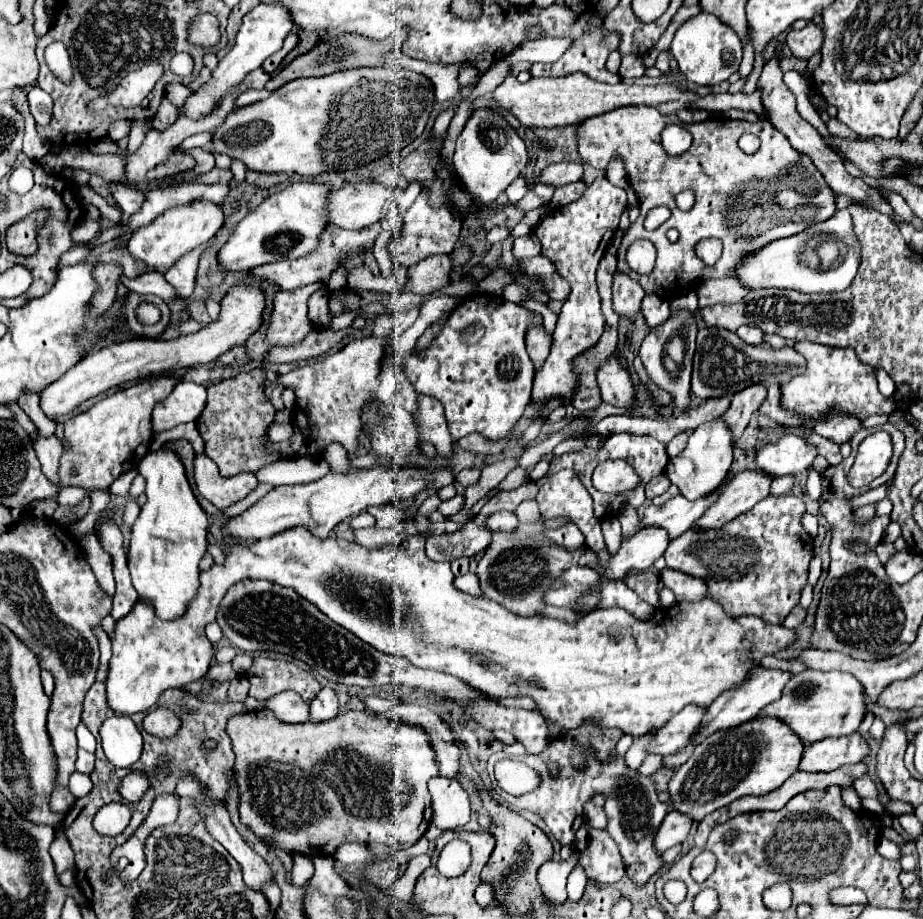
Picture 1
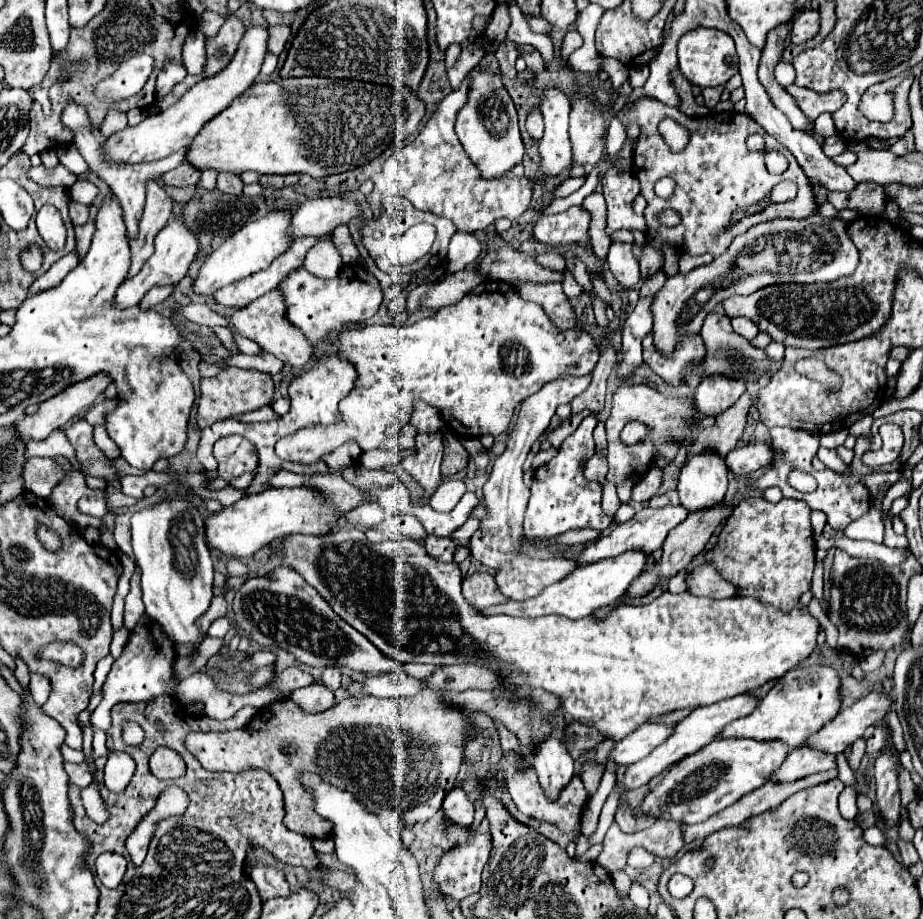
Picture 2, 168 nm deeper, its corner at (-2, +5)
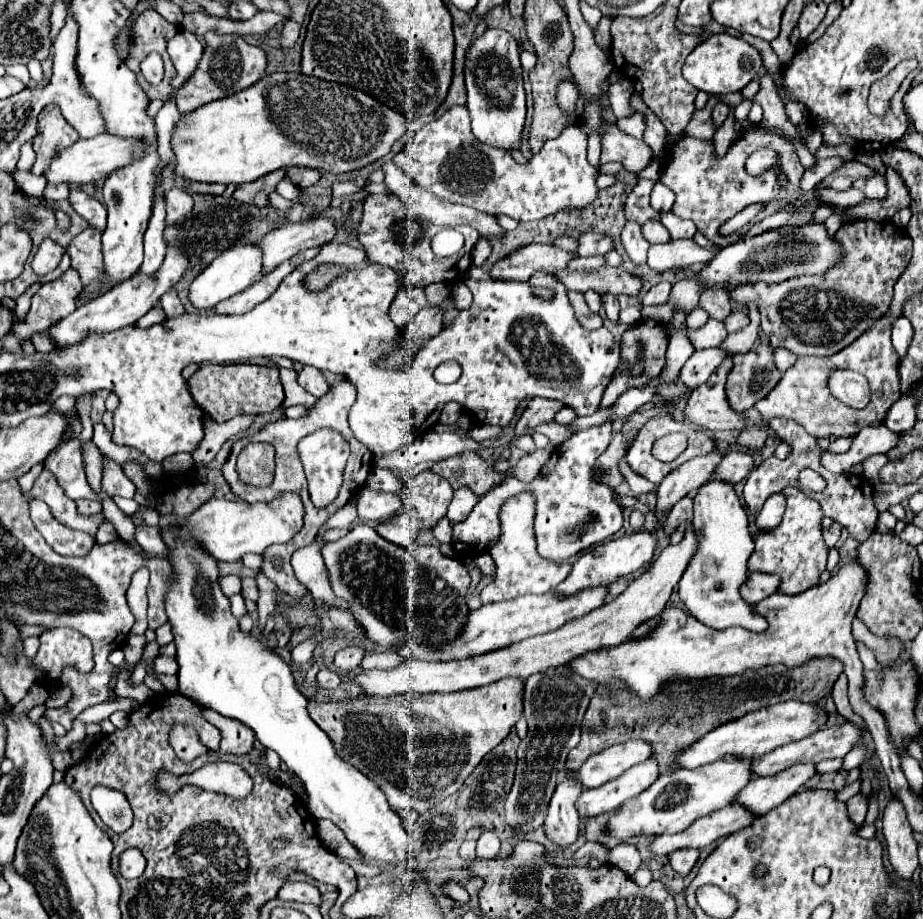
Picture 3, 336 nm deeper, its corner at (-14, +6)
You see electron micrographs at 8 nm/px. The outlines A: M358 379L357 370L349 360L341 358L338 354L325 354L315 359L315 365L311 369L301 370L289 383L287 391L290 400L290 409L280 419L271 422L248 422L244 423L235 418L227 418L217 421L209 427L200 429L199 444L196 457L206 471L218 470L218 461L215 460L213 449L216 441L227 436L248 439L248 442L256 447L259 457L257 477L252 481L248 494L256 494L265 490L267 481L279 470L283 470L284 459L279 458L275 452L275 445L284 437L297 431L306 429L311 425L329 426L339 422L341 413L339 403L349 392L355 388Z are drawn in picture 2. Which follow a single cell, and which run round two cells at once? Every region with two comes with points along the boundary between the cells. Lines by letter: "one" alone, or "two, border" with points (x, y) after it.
A: one

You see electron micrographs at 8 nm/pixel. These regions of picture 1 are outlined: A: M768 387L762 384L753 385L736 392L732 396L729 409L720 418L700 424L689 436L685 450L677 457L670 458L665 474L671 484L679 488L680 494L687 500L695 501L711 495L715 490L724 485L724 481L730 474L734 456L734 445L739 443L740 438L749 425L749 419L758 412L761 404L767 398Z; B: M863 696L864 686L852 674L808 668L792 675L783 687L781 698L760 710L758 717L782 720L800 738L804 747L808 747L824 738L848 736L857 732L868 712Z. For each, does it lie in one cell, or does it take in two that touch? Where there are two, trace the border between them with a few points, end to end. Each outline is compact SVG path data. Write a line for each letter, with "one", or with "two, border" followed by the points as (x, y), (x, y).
A: two, border (721, 417), (731, 434), (731, 440), (734, 444)
B: one

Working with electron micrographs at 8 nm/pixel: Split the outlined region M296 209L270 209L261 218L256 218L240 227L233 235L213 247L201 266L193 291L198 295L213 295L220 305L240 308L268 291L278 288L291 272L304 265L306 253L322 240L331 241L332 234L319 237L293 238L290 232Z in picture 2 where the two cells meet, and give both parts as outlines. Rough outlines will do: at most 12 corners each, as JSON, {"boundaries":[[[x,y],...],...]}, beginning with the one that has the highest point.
{"boundaries":[[[270,209],[213,247],[193,291],[262,271],[294,241],[296,209]],[[332,234],[294,238],[267,268],[215,291],[216,302],[249,306],[304,265]]]}

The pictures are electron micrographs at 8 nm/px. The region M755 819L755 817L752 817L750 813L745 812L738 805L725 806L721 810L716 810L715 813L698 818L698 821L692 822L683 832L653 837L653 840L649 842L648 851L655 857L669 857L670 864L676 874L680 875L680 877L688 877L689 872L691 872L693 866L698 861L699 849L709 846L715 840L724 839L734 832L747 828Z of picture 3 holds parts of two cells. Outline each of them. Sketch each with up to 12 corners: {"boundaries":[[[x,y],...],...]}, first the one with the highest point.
{"boundaries":[[[738,805],[698,818],[683,832],[653,837],[648,851],[705,848],[755,819]],[[699,849],[671,853],[670,864],[680,877],[688,877]]]}

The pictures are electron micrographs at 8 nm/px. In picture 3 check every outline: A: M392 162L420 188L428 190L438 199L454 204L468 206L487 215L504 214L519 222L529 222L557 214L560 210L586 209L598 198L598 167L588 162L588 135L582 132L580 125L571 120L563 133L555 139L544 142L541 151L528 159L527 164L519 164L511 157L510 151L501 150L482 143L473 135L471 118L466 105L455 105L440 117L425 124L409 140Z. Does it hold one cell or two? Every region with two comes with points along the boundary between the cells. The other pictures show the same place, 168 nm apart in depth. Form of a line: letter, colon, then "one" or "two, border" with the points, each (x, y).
A: one

